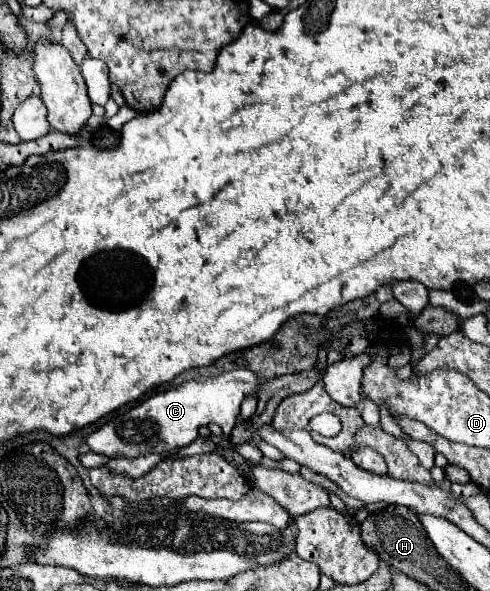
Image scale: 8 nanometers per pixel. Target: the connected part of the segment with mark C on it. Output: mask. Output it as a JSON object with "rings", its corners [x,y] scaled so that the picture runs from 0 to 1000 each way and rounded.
{"rings":[[[484,623],[410,646],[390,643],[365,657],[320,663],[276,687],[235,697],[231,707],[198,731],[182,734],[173,748],[190,765],[214,768],[222,775],[276,775],[300,772],[308,765],[353,765],[369,755],[382,755],[406,741],[406,724],[427,717],[443,717],[463,738],[488,711],[496,677],[524,670],[529,653],[529,636],[520,636],[520,629],[504,629],[504,623]]]}

